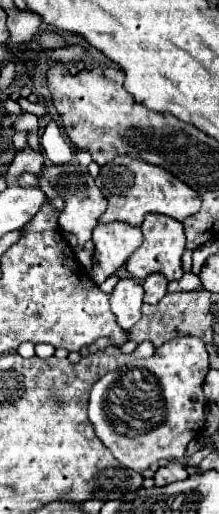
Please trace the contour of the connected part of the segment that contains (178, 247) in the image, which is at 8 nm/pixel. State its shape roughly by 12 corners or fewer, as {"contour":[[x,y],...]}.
{"contour":[[148,215],[144,243],[128,257],[132,279],[184,275],[184,227],[166,215]]}

